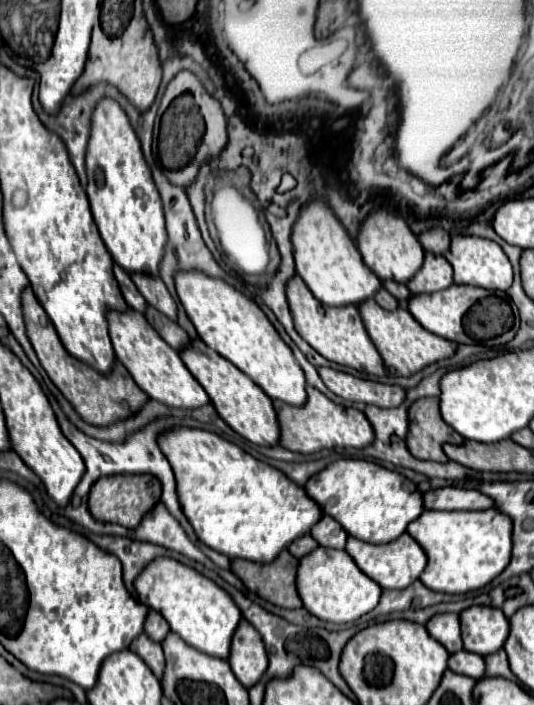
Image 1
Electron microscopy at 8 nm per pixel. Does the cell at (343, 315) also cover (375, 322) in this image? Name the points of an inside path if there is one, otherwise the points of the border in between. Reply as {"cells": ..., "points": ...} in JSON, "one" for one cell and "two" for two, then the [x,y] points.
{"cells":"two","points":[[357,305],[366,327],[366,332],[382,357],[386,374]]}

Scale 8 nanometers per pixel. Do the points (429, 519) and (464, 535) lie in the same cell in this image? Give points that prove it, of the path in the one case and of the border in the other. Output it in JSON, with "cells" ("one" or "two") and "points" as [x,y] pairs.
{"cells":"one","points":[[443,536]]}

